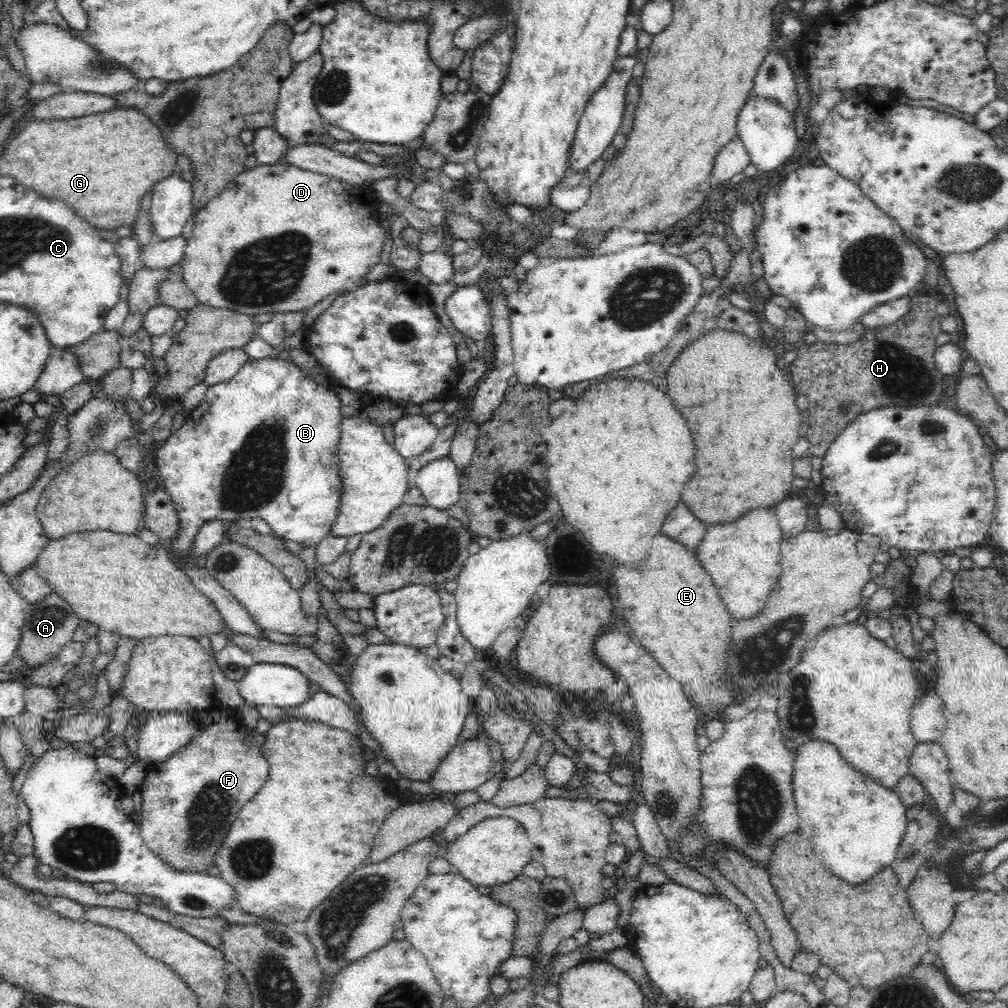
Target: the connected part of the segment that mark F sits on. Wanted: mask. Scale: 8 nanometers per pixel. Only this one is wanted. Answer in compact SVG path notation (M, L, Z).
M161 636L161 637L144 637L137 641L136 648L134 649L132 660L128 667L128 672L124 674L124 679L121 684L119 694L124 697L128 702L131 702L136 709L144 709L152 714L164 714L164 713L176 713L184 714L190 719L199 724L196 734L192 736L192 741L183 748L180 748L172 757L168 759L154 763L150 765L145 771L145 778L142 785L139 787L137 793L137 809L140 814L141 822L138 825L140 831L140 838L142 842L160 858L160 861L164 861L164 865L172 867L172 870L176 871L188 871L192 873L204 873L207 870L215 866L215 856L219 852L219 848L222 846L222 842L227 837L228 831L232 824L238 818L240 809L250 800L254 798L254 795L262 788L266 778L268 778L268 762L264 760L261 748L254 741L254 730L246 727L238 717L236 711L233 708L224 706L220 700L216 697L215 684L213 682L213 676L210 671L210 655L204 651L197 639L185 636Z

